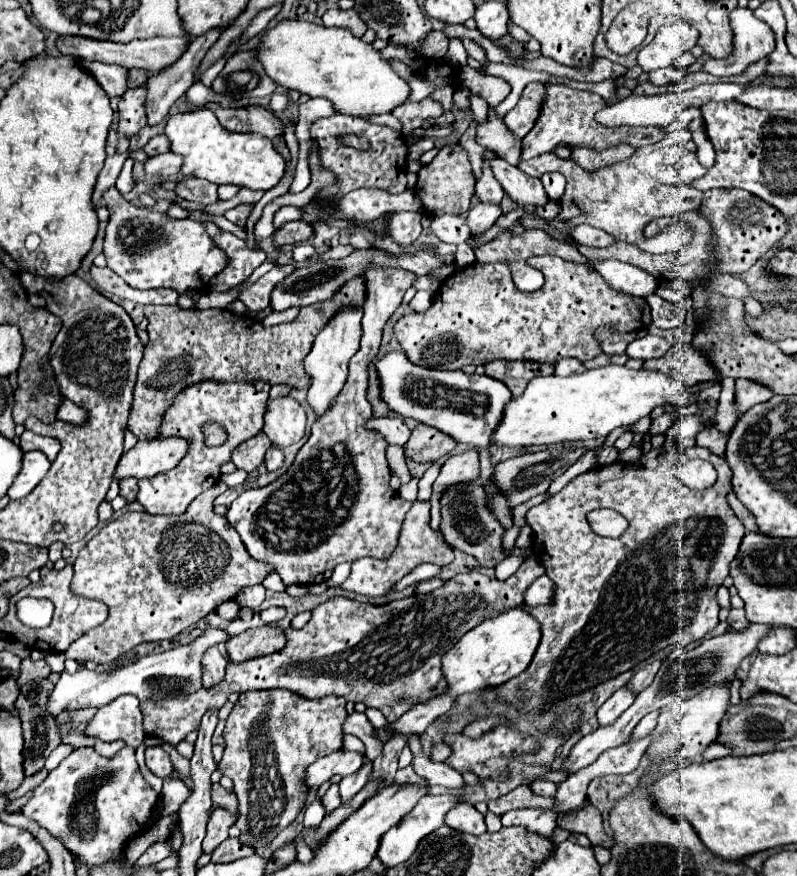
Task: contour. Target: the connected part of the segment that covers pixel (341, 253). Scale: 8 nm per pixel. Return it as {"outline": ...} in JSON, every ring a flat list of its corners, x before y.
{"outline":[[347,244,347,246,335,246,335,248,329,248,327,252,323,252,321,254,321,260,329,260,329,258,345,258,349,252,353,250,353,246,351,244]]}

